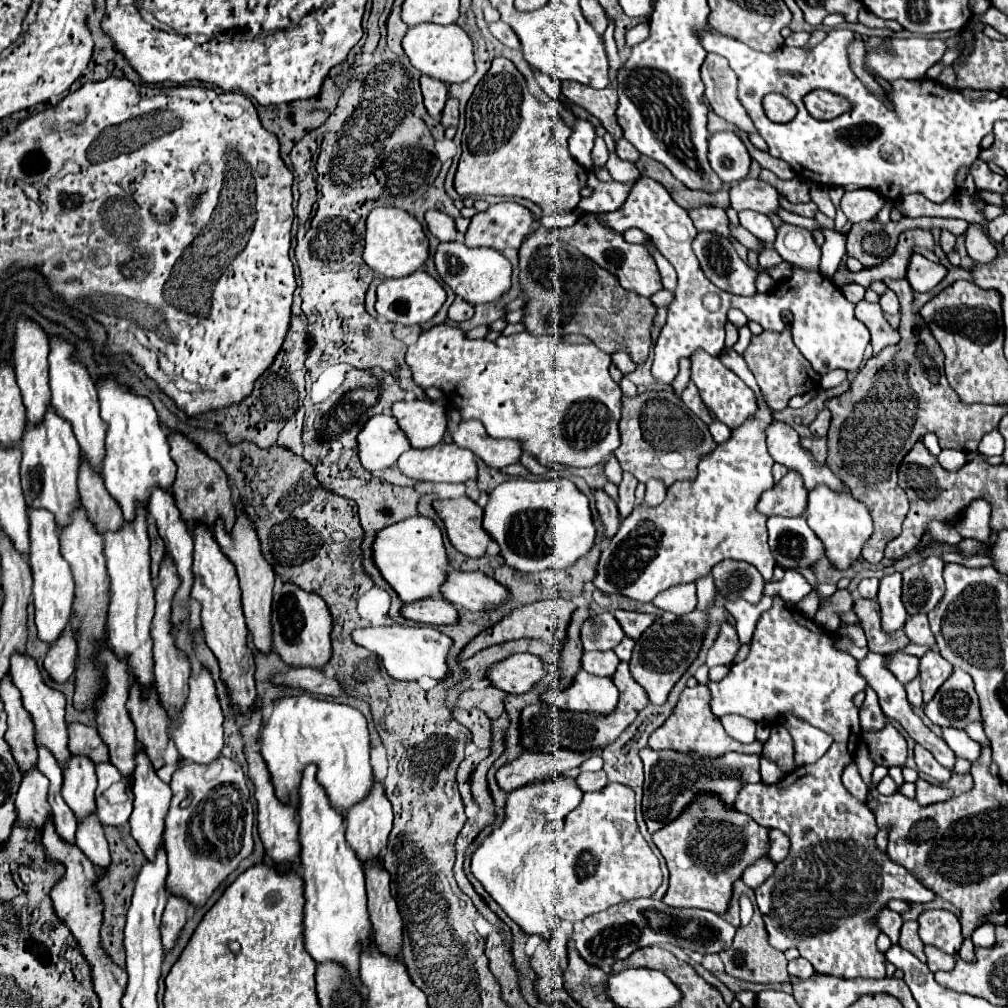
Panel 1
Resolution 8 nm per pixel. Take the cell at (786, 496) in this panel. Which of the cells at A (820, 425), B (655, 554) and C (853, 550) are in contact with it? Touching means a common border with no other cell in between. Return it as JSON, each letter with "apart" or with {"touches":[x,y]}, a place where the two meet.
{"A":"apart","B":{"touches":[759,499]},"C":{"touches":[806,503]}}

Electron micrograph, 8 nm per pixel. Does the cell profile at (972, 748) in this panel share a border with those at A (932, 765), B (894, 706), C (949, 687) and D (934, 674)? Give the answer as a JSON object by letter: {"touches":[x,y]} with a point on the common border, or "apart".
{"A":"apart","B":{"touches":[949,747]},"C":{"touches":[953,727]},"D":"apart"}

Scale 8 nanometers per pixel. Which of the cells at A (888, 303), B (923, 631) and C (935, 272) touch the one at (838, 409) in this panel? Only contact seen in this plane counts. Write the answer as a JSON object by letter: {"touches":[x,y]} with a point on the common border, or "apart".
{"A":{"touches":[897,298]},"B":"apart","C":{"touches":[910,284]}}

